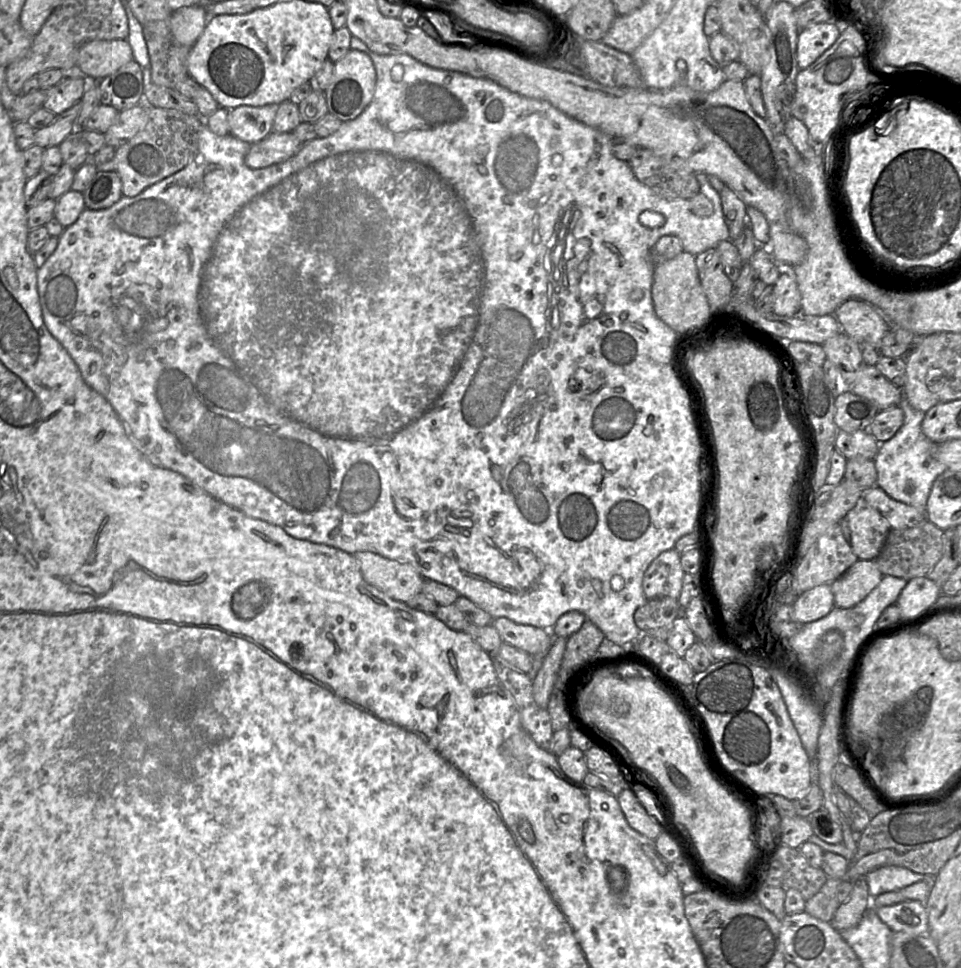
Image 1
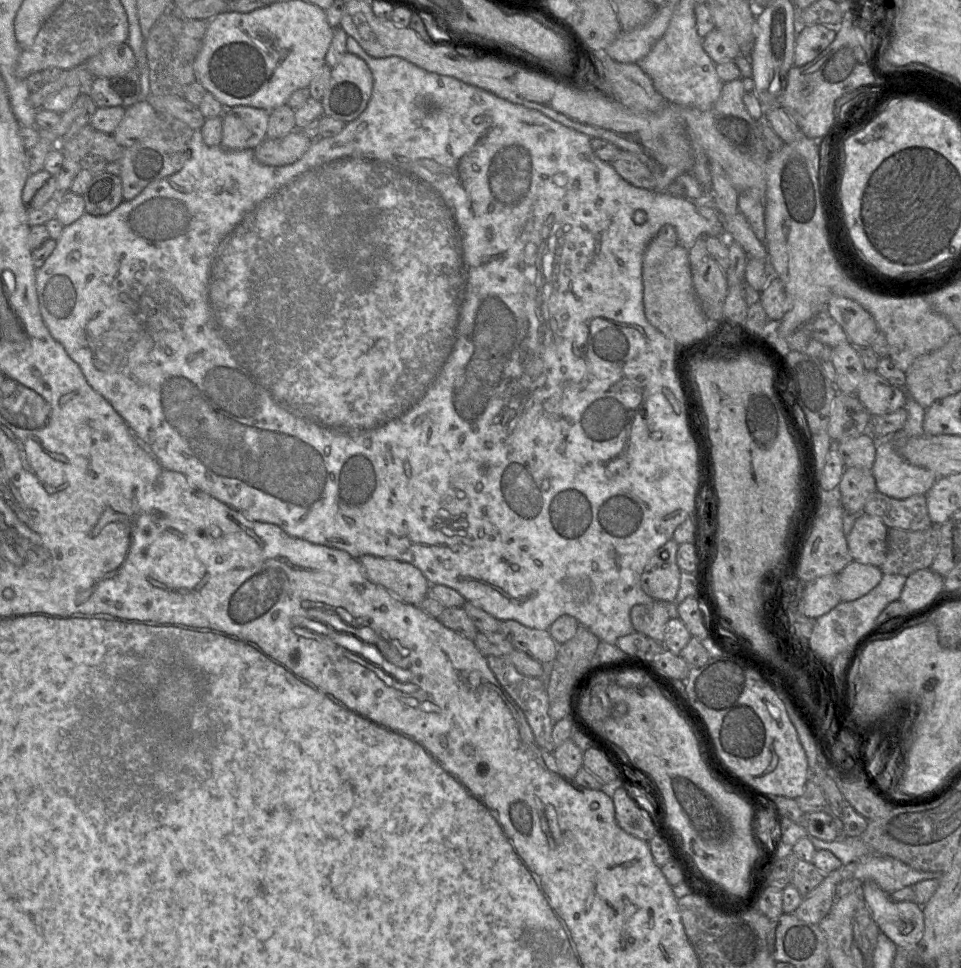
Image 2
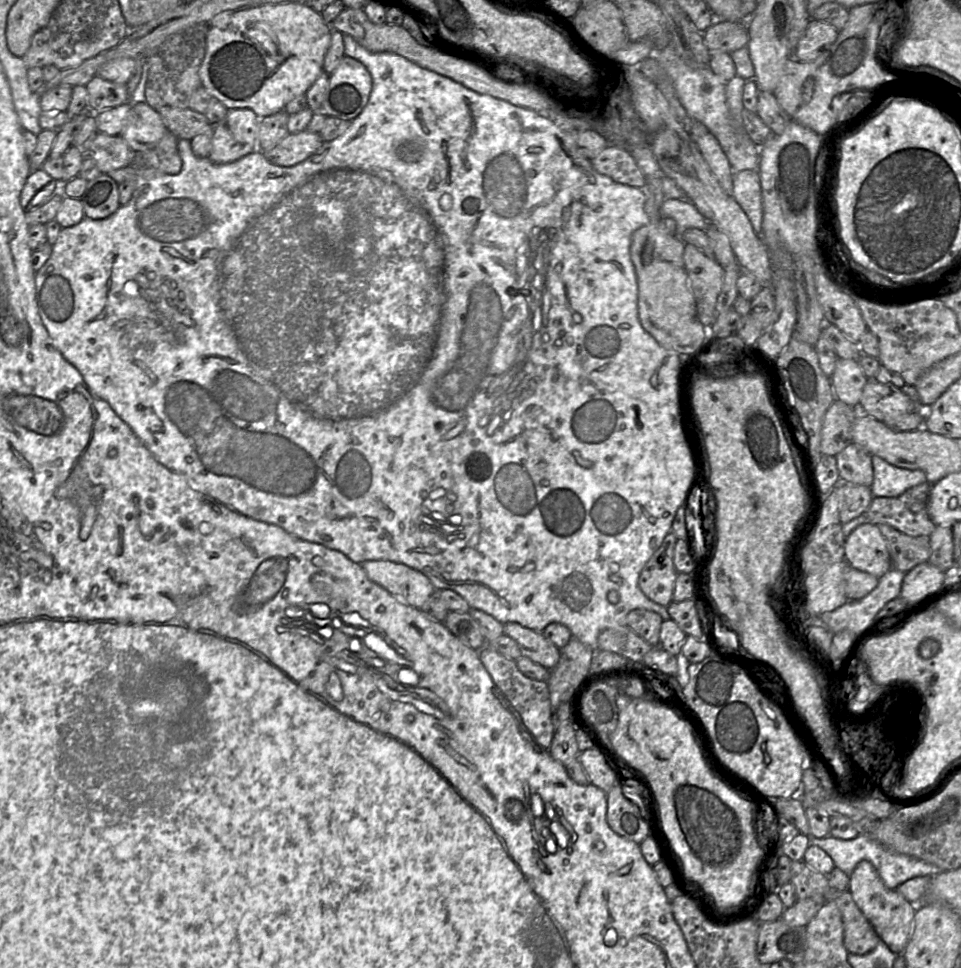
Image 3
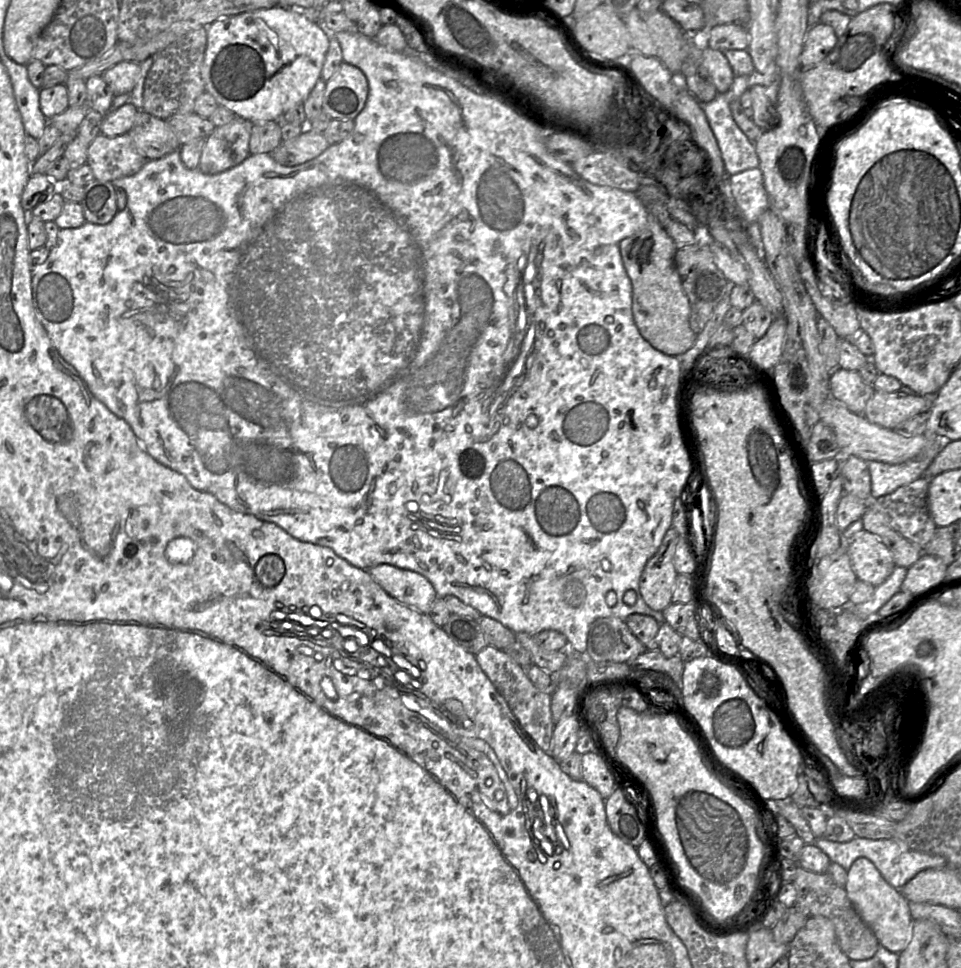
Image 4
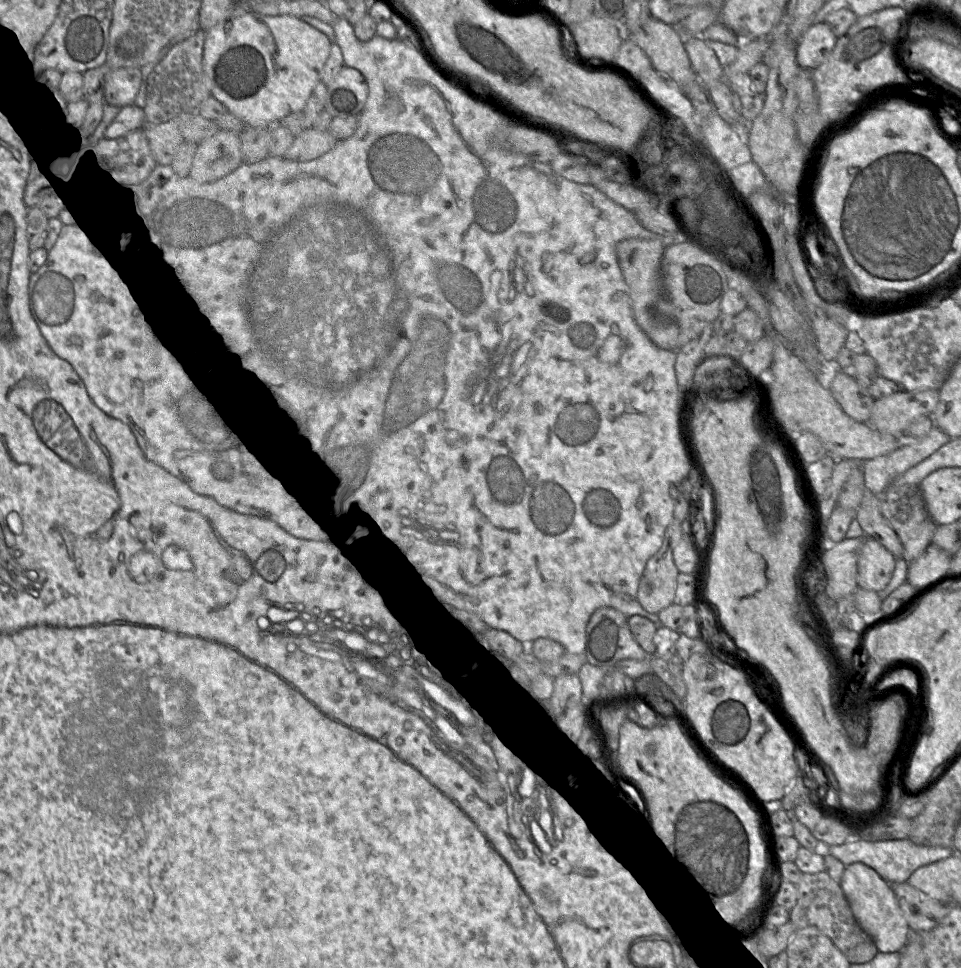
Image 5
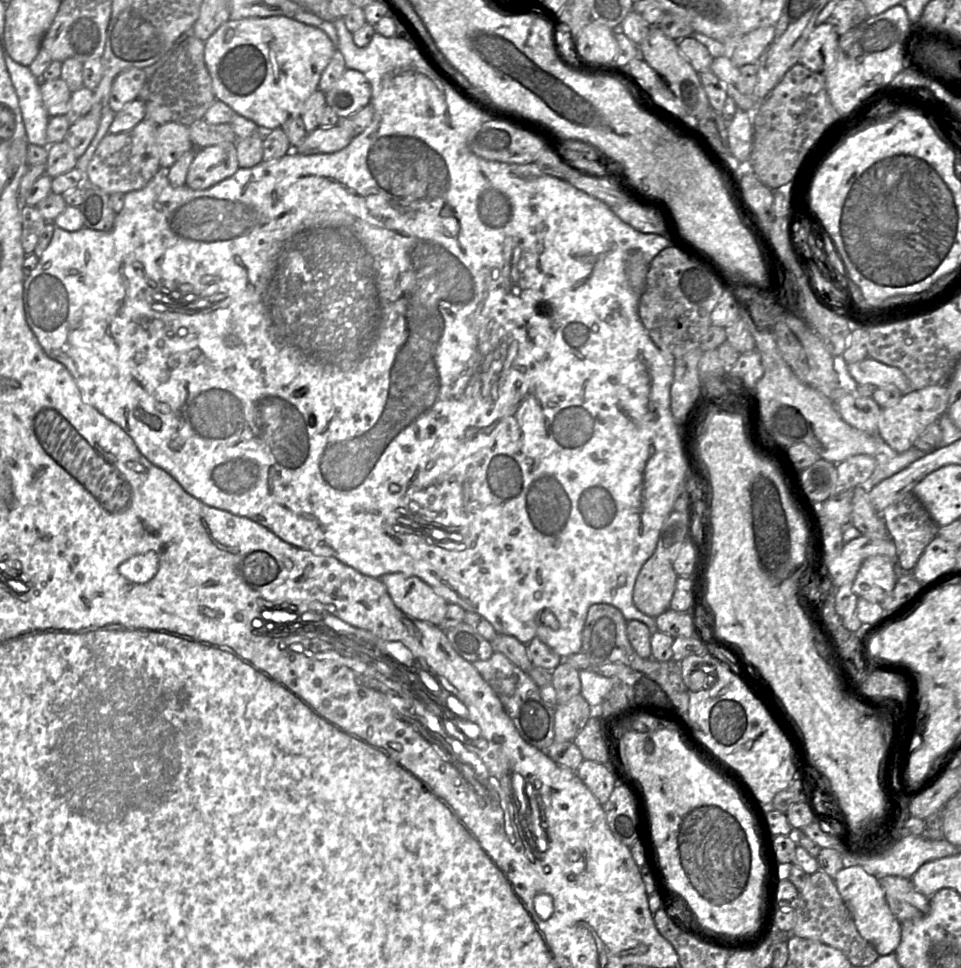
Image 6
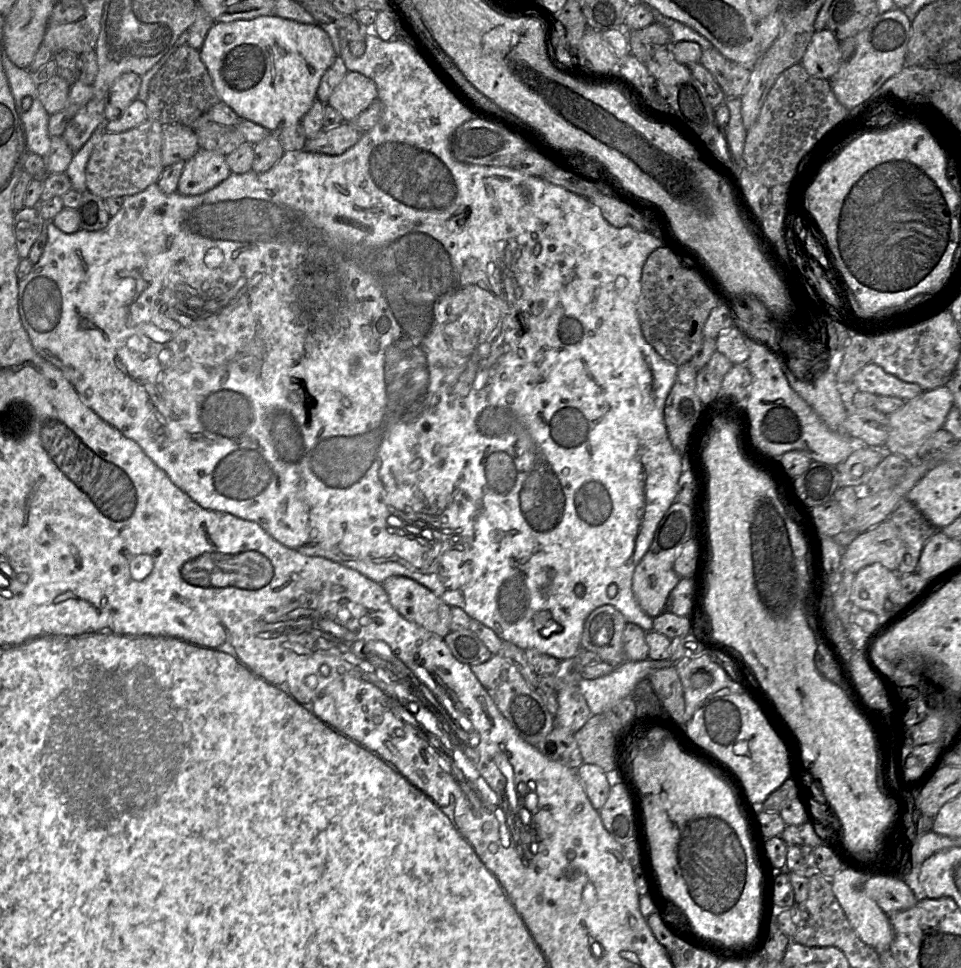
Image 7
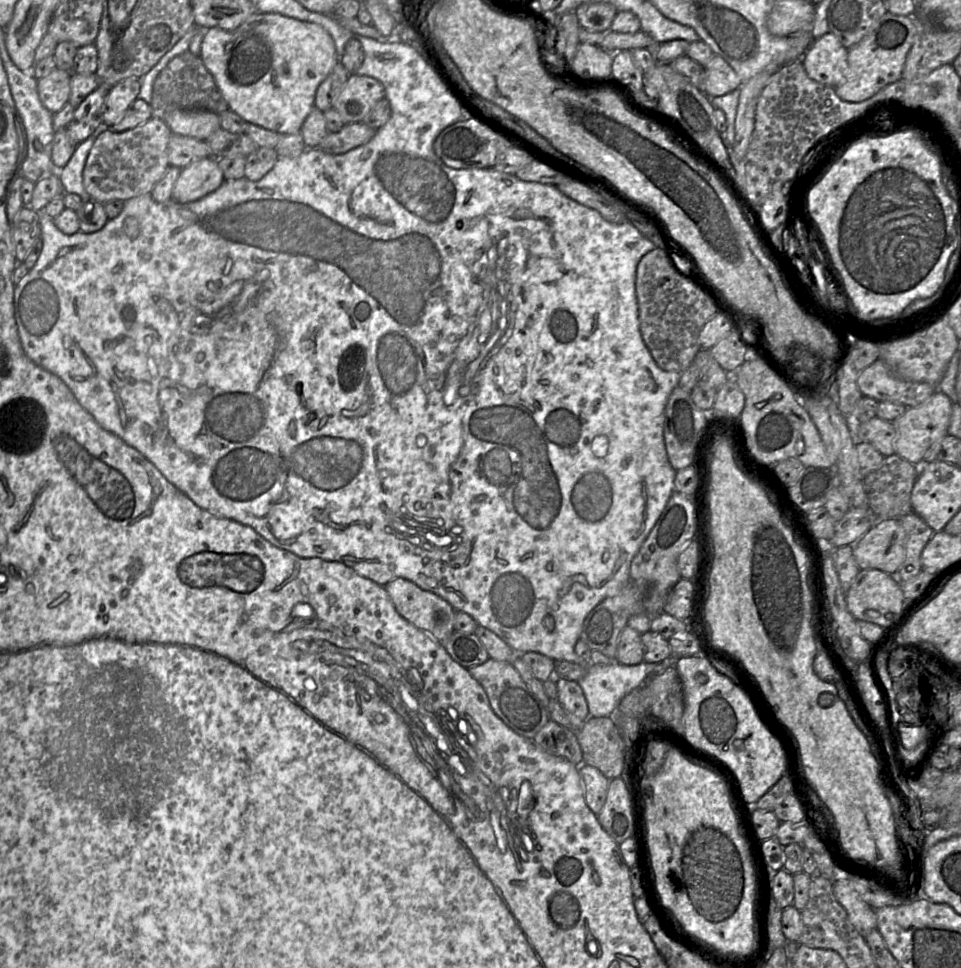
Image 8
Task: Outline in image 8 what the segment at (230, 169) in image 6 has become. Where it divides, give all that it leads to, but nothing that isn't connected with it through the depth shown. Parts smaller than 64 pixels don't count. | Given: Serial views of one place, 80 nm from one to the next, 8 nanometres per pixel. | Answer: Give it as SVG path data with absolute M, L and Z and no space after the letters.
M215 158L196 160L181 169L171 199L181 204L199 200L215 191L223 181L223 173Z

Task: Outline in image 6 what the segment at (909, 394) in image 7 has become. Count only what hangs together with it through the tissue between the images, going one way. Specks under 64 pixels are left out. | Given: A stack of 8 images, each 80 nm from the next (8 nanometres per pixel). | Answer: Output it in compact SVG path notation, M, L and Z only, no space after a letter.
M869 357L847 365L851 378L857 384L872 384L876 388L895 386L902 394L914 391L903 372Z

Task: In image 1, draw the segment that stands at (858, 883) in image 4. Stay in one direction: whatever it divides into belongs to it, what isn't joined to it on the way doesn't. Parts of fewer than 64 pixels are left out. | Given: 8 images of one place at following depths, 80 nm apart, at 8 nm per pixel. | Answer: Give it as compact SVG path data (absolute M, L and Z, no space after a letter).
M905 900L895 905L876 908L875 912L892 932L928 934L928 913L925 905L919 901Z

